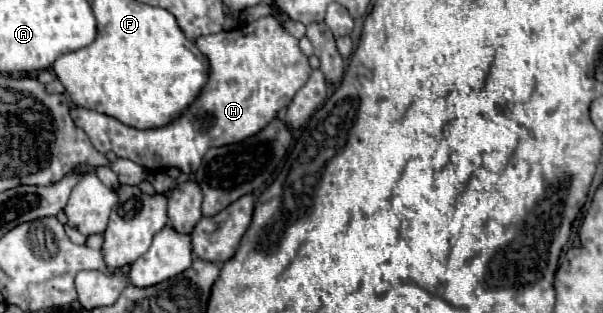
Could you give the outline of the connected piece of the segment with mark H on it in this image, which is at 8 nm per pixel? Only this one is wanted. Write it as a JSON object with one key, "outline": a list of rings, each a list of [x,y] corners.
{"outline":[[[274,16],[258,18],[236,30],[200,36],[196,46],[210,58],[212,72],[196,102],[172,124],[152,130],[134,130],[96,110],[72,108],[74,122],[88,134],[100,154],[112,150],[116,156],[138,162],[150,172],[162,172],[174,166],[186,174],[194,174],[208,148],[242,142],[270,124],[290,104],[312,72],[308,56],[298,48],[298,40],[286,32]]]}

